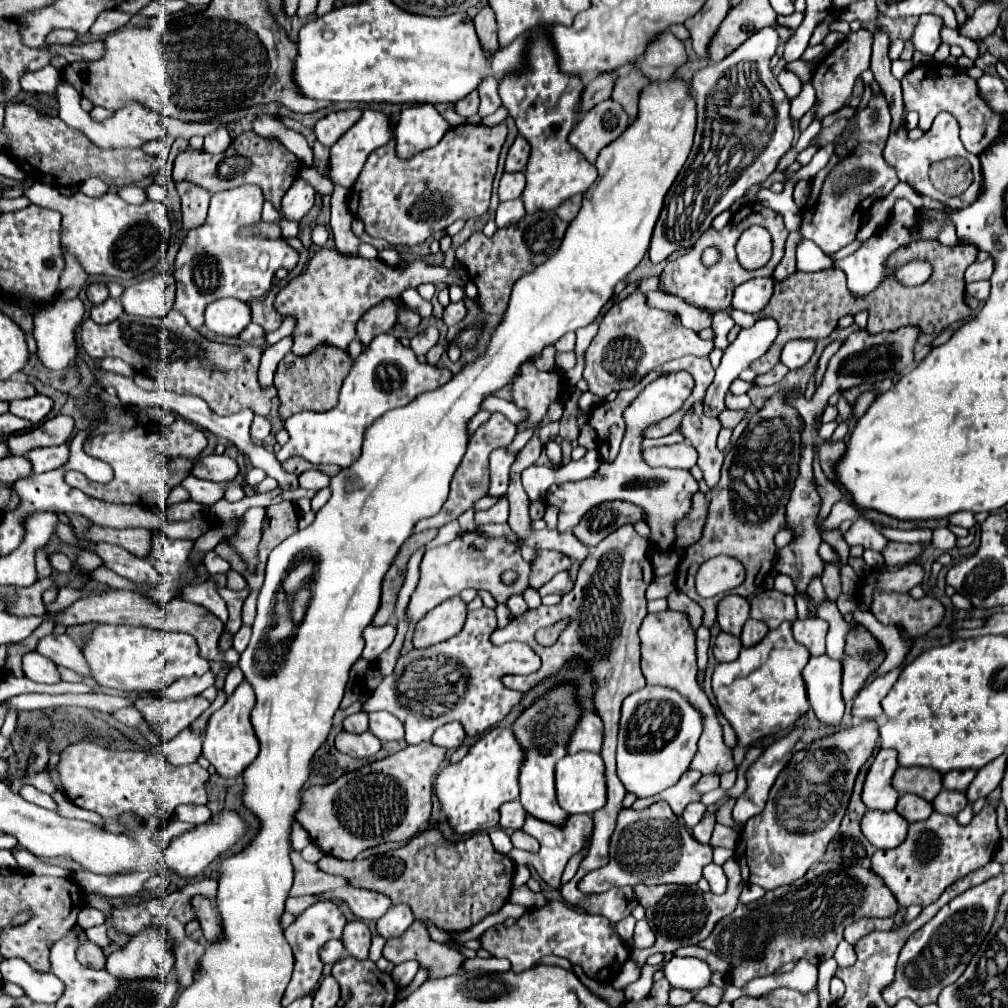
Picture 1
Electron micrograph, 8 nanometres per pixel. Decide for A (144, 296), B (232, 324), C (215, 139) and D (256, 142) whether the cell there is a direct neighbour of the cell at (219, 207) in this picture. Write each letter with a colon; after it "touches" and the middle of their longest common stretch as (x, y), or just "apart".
A: touches (175, 290)
B: touches (220, 299)
C: apart
D: touches (242, 185)

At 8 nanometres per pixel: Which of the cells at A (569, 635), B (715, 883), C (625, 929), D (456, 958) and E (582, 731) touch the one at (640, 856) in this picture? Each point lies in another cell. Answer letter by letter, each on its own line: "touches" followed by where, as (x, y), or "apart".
A: touches (603, 866)
B: touches (703, 867)
C: apart
D: apart
E: apart

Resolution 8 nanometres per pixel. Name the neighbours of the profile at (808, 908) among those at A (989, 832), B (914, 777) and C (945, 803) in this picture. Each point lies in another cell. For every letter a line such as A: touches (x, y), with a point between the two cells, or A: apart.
A: touches (883, 882)
B: apart
C: apart

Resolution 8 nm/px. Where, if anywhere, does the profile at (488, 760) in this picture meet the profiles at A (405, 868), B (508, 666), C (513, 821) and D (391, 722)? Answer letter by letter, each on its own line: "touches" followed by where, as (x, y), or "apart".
A: touches (478, 831)
B: touches (489, 728)
C: touches (501, 806)
D: apart

